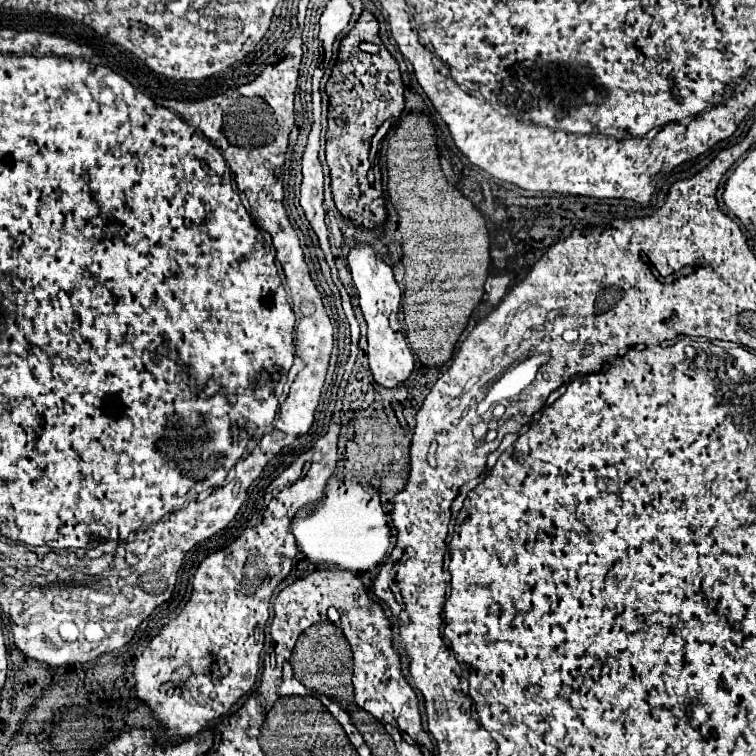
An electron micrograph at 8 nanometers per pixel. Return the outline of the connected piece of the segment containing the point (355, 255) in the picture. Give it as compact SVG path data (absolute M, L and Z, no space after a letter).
M372 246L352 248L348 254L348 266L352 272L354 286L358 290L360 310L368 322L368 366L370 366L370 372L372 372L374 380L384 388L402 386L414 370L414 354L406 342L406 336L398 334L400 330L394 330L394 326L390 324L390 318L394 318L400 308L400 296L402 296L400 288L394 280L392 268L374 254Z

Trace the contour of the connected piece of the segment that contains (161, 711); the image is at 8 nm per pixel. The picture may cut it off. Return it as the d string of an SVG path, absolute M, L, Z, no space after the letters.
M332 422L328 432L316 442L316 446L296 458L264 492L252 520L250 530L242 532L240 544L230 544L224 550L210 554L198 568L194 576L192 598L188 600L182 614L160 630L160 634L148 644L144 654L136 660L134 678L138 698L156 712L158 720L168 726L170 734L194 736L208 722L228 714L228 710L252 690L258 674L260 650L264 644L264 628L269 619L269 604L276 586L290 574L292 560L298 552L296 540L290 532L290 522L294 514L310 502L322 500L328 478L334 474L338 462L338 432L340 424Z

